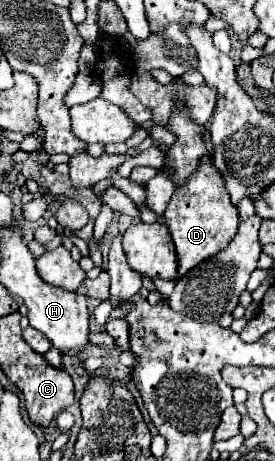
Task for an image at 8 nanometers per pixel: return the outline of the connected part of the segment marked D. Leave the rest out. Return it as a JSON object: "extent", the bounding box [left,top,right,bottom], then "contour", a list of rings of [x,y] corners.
{"extent":[164,158,238,276],"contour":[[[204,158],[204,162],[200,162],[200,170],[196,170],[196,174],[188,178],[188,186],[172,194],[164,212],[164,220],[176,244],[180,276],[194,268],[198,262],[226,248],[226,244],[234,238],[238,230],[238,208],[232,206],[228,190],[224,190],[220,170],[216,170],[212,158]]]}

